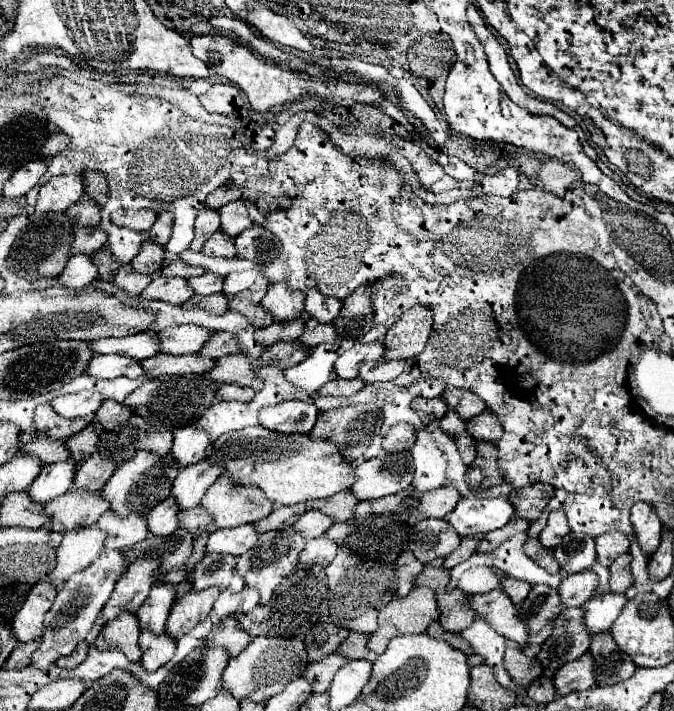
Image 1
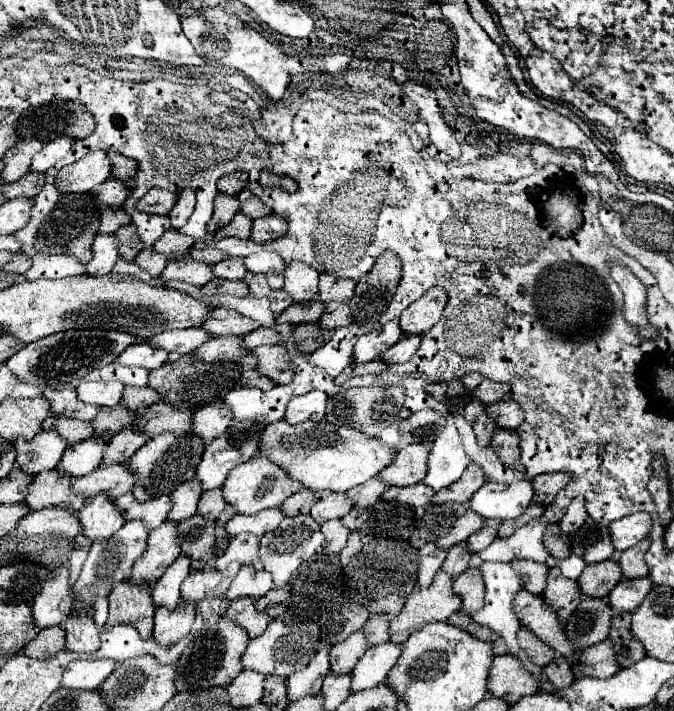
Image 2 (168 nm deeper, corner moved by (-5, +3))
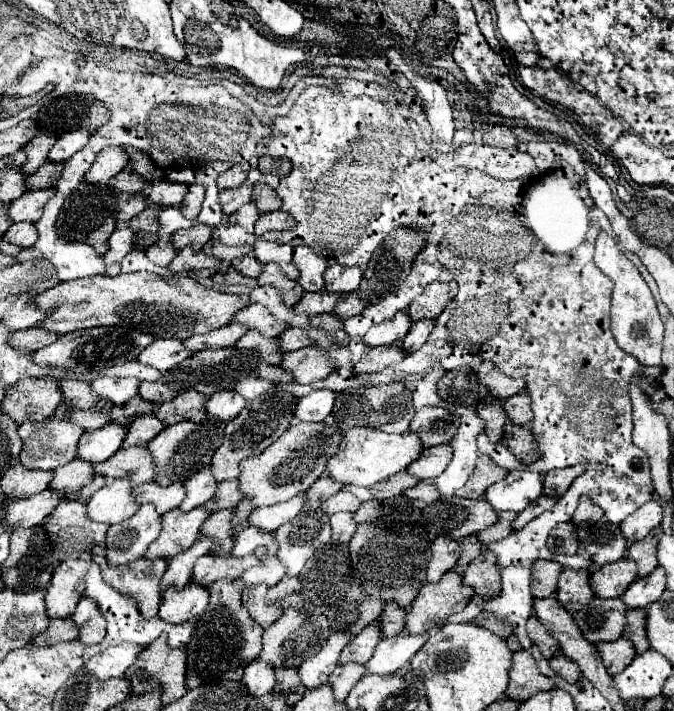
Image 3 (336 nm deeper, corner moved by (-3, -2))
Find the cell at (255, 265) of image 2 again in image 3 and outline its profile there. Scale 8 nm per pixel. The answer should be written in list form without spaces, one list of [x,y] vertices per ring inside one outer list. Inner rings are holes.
[[[258,239],[254,243],[254,255],[264,265],[266,263],[278,263],[290,279],[298,279],[298,271],[296,271],[296,267],[292,267],[292,247],[290,245],[284,245],[278,241]]]

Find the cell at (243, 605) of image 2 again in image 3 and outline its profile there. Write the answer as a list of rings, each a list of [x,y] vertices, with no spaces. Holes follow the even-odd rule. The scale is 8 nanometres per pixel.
[[[256,585],[256,587],[246,587],[244,589],[244,605],[250,611],[250,615],[266,629],[270,627],[282,613],[284,609],[276,603],[270,603],[266,599],[266,587],[264,585]]]

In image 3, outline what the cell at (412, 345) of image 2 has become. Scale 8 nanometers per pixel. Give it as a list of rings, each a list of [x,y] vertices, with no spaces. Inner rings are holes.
[[[424,319],[420,323],[414,323],[412,329],[408,331],[406,339],[402,341],[402,349],[406,353],[412,353],[414,349],[420,349],[426,343],[426,339],[428,339],[430,331],[434,329],[434,325],[436,325],[436,319]]]

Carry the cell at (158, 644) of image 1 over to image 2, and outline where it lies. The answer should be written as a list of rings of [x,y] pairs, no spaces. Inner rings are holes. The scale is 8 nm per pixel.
[[[180,602],[174,610],[156,608],[154,640],[164,648],[176,644],[178,640],[182,640],[190,634],[194,616],[196,616],[196,604]]]

